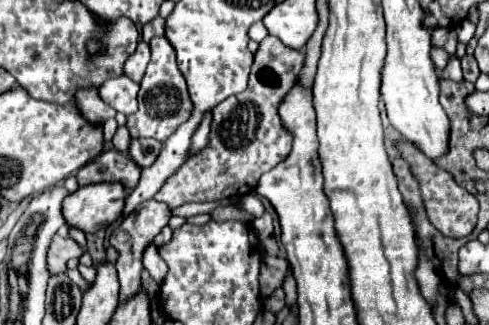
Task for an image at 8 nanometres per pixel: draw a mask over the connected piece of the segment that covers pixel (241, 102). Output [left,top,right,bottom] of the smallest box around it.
[156,36,304,208]

